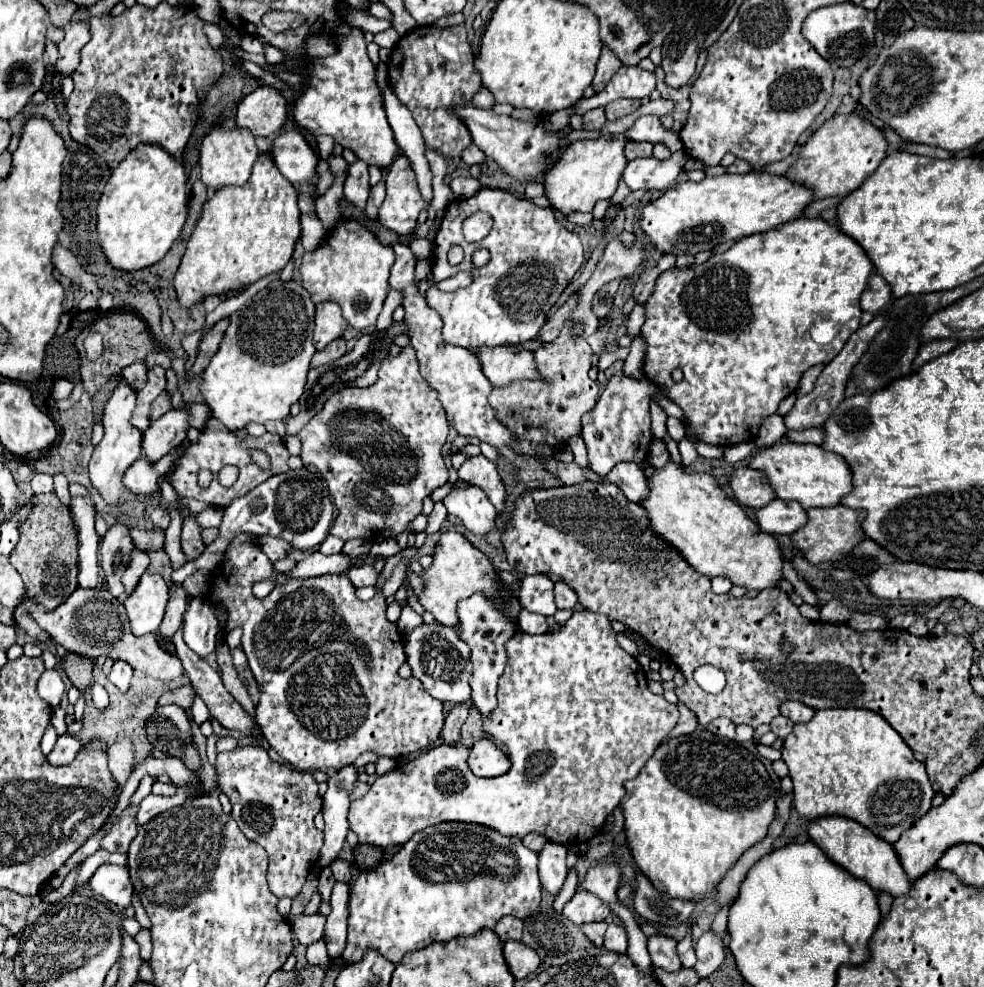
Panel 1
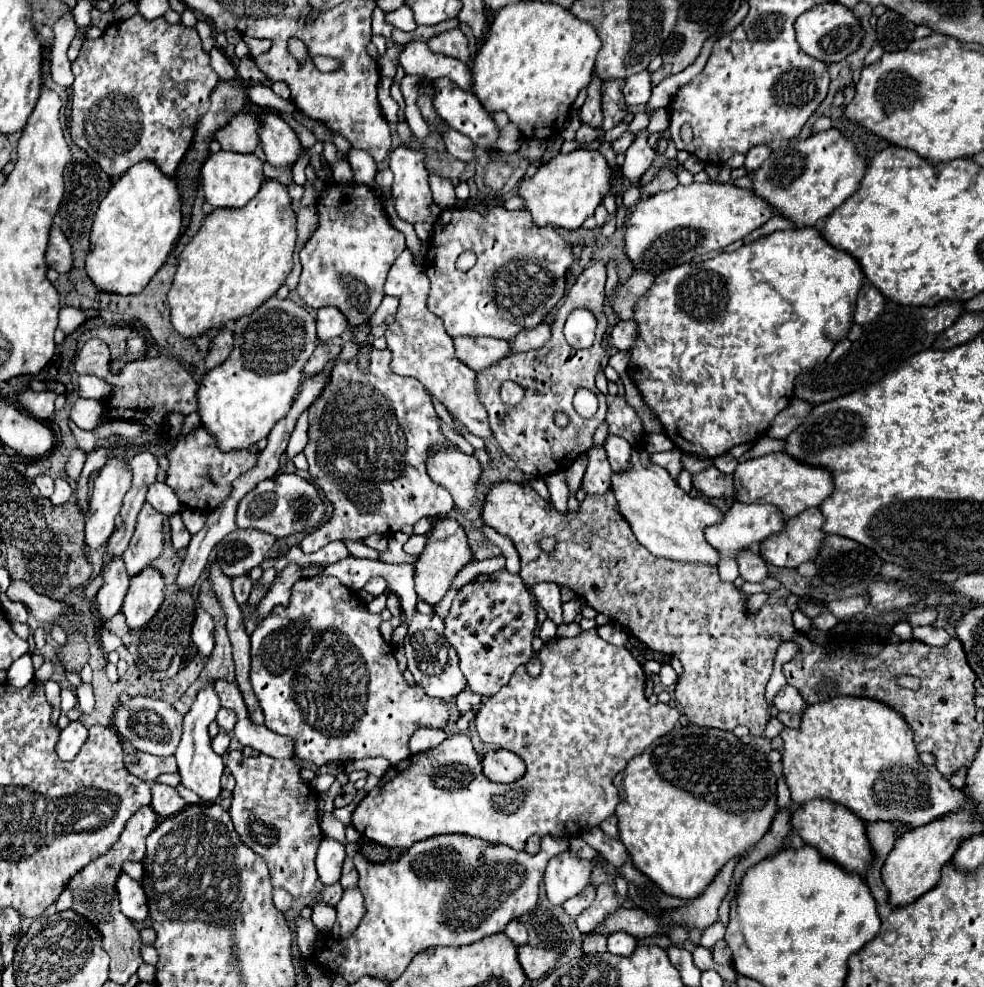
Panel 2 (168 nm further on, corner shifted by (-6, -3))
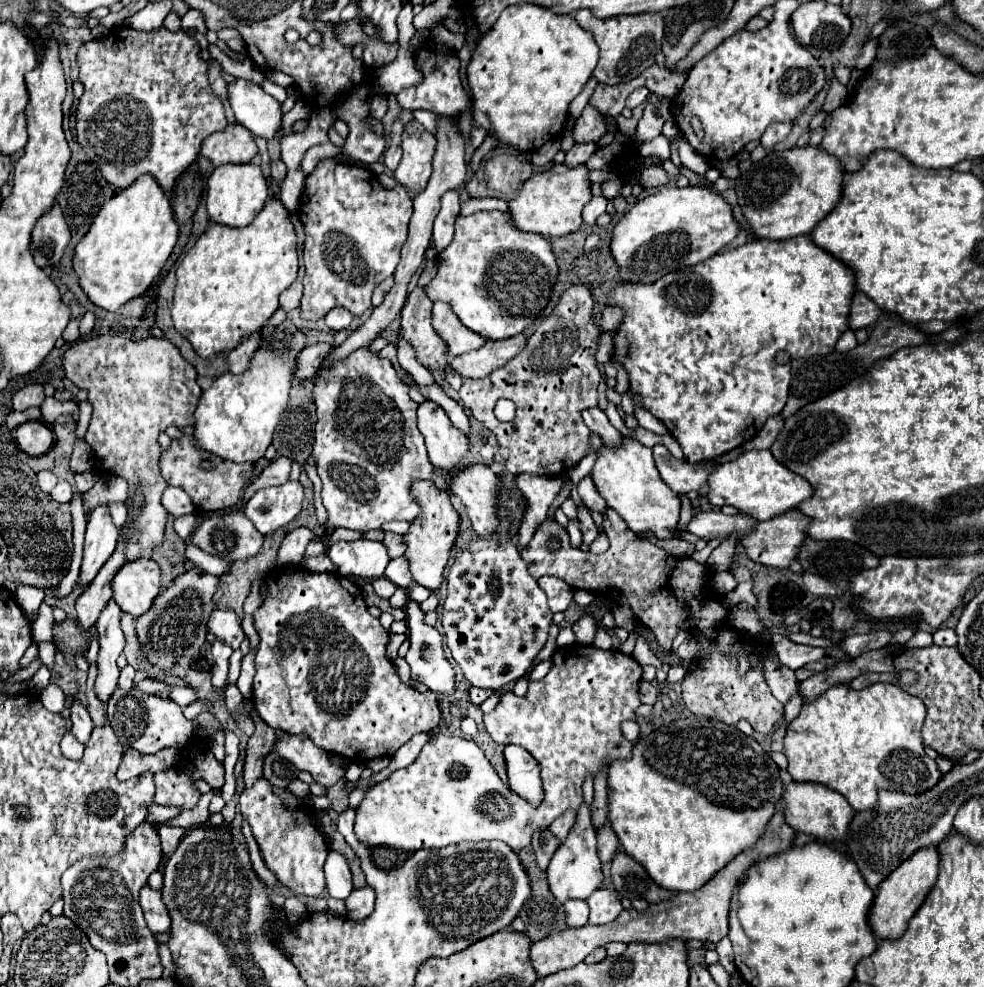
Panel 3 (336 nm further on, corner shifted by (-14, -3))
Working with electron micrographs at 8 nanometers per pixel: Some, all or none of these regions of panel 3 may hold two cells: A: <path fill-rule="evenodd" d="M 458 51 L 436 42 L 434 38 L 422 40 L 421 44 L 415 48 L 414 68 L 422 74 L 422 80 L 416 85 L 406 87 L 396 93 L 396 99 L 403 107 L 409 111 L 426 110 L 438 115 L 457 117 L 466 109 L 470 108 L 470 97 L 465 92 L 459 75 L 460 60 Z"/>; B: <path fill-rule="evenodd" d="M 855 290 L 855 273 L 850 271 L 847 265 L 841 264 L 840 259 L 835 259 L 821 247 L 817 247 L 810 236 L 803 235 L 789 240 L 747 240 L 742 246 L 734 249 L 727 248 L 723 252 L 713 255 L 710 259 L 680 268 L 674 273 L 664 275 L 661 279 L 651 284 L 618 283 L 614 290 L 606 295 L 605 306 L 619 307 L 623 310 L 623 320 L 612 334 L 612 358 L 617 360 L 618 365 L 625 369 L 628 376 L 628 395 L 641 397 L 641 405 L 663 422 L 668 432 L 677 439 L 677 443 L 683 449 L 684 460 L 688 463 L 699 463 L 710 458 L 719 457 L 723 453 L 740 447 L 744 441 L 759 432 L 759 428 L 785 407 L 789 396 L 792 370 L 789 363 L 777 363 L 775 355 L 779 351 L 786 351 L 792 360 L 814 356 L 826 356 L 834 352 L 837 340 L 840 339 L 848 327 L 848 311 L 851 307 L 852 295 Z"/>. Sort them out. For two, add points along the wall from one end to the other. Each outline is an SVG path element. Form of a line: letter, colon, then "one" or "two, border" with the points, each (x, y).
A: one
B: one

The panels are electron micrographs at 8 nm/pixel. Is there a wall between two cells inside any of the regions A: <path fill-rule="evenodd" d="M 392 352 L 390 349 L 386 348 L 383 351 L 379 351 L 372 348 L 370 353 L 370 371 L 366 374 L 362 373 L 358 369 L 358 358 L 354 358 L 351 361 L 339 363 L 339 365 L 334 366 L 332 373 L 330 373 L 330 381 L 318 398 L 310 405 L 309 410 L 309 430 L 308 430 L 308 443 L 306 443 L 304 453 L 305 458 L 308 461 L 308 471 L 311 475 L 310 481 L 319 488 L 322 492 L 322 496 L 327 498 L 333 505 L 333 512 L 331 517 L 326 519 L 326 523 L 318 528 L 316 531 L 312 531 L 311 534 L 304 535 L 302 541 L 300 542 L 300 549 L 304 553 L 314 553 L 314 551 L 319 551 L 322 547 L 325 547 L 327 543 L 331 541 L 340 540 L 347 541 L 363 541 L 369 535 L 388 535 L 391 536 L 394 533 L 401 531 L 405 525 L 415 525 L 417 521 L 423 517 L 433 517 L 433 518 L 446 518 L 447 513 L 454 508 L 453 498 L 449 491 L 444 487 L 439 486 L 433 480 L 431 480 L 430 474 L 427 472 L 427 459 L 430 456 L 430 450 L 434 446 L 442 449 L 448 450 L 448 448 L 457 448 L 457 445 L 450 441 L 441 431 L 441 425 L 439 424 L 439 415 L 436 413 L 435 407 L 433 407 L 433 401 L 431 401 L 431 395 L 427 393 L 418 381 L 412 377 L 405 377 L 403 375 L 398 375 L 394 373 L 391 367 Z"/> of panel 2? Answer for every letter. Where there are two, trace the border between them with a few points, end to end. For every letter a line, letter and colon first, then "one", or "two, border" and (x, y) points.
A: one

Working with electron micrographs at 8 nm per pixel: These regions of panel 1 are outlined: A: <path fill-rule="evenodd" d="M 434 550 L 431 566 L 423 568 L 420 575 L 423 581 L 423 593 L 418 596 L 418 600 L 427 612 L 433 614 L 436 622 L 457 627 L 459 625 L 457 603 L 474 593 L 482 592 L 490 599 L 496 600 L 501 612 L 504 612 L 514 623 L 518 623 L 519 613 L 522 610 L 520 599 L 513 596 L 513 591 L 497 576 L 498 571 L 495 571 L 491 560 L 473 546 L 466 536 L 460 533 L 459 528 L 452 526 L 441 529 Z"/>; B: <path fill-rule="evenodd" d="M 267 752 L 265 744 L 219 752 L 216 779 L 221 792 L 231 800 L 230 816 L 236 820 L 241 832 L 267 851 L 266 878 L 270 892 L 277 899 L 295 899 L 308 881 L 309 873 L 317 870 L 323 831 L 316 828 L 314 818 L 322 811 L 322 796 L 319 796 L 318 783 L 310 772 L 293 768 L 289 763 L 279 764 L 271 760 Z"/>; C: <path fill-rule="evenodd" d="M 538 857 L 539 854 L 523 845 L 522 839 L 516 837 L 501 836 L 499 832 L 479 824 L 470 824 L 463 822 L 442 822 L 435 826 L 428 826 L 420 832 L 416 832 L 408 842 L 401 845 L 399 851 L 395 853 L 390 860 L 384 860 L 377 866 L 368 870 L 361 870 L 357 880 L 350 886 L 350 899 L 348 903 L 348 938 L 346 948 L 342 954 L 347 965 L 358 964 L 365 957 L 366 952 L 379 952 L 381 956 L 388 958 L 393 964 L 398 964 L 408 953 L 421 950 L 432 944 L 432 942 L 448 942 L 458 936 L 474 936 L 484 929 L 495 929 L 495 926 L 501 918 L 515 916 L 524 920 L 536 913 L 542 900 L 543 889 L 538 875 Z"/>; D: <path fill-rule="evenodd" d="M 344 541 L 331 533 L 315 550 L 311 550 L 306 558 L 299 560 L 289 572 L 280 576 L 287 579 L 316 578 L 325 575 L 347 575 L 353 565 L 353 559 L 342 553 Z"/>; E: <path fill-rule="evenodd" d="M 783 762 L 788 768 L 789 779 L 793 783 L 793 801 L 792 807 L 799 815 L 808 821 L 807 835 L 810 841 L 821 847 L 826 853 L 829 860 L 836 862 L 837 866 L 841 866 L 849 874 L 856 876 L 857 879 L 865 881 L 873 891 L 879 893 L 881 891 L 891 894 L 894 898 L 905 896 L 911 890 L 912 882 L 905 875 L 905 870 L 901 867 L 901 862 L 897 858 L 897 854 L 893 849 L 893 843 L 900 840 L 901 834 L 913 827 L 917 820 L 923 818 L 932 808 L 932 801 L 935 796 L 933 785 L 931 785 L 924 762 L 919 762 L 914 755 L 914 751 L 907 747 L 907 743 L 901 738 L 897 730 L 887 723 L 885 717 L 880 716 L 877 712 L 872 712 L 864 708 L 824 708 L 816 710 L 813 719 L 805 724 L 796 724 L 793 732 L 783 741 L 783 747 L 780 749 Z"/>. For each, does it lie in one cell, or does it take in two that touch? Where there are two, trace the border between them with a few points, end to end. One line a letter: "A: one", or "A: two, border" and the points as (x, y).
A: one
B: one
C: one
D: two, border (315, 549), (326, 554), (341, 553)
E: two, border (807, 820), (827, 815), (850, 817), (891, 845)

